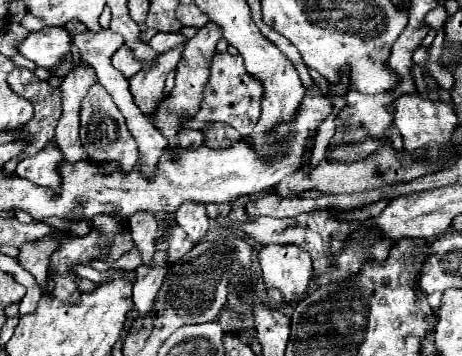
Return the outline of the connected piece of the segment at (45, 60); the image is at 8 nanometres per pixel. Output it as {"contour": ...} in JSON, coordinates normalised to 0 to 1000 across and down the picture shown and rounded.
{"contour":[[[102,76],[80,93],[63,93],[58,110],[41,126],[41,149],[76,171],[84,188],[110,194],[141,166],[141,154],[154,143],[154,126],[158,98],[141,76]]]}

